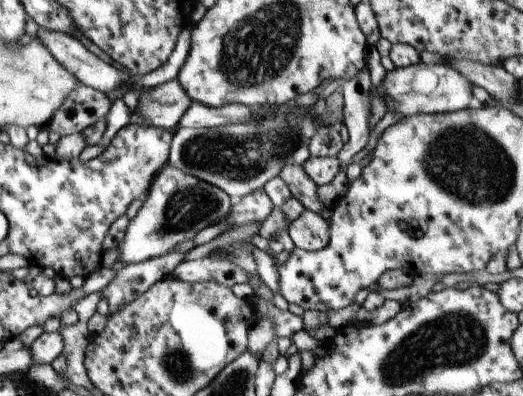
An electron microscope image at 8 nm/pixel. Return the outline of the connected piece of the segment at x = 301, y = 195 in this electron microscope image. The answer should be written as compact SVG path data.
M287 165L280 171L279 176L284 183L287 183L291 195L298 199L306 210L320 215L322 211L329 209L318 199L316 195L318 186L308 177L303 165Z

